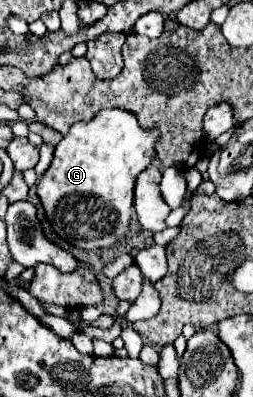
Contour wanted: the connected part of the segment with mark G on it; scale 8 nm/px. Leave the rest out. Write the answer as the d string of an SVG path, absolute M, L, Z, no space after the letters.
M105 108L89 122L75 122L69 134L63 136L63 140L57 144L53 162L37 184L37 194L57 234L83 250L117 246L129 232L135 180L139 172L143 172L153 162L155 146L159 140L159 128L143 128L133 112L121 108Z

